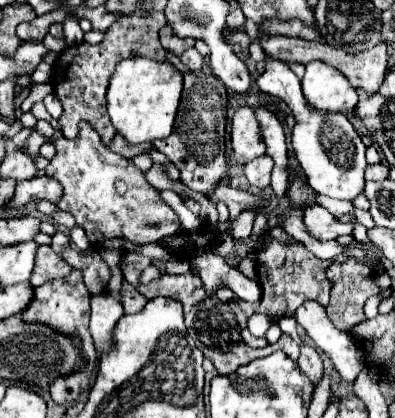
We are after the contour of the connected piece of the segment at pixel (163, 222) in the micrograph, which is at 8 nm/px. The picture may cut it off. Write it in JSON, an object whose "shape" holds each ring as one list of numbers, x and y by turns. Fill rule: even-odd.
{"shape":[[80,122,76,138,68,140,58,136,52,144,56,156,48,162,44,172,64,186,64,198,56,206,64,212,70,210,76,224,86,228,86,236,94,246,108,238,128,238,134,244,150,244,178,230,178,216,160,200,156,188,146,182,132,160,110,152,88,122]]}

